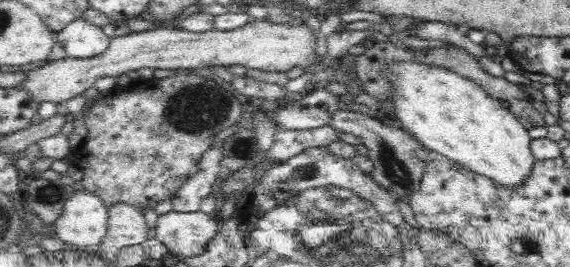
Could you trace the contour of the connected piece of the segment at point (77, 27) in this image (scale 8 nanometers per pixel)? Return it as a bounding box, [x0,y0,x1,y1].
[57,17,110,59]

